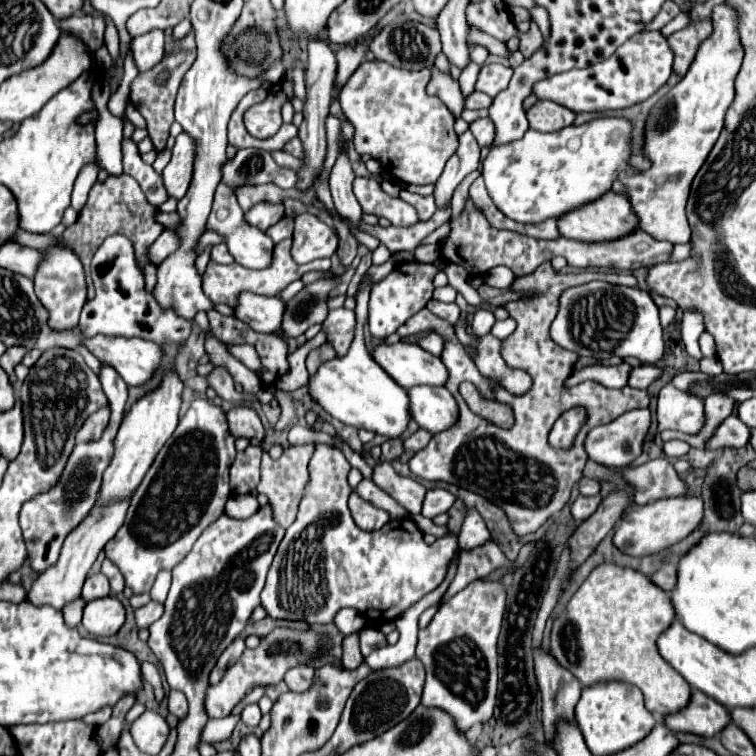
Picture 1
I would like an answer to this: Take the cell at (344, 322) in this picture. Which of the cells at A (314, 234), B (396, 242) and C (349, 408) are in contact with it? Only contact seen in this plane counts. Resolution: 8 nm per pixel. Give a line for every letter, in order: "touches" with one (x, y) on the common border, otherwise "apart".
A: apart
B: apart
C: touches (353, 337)

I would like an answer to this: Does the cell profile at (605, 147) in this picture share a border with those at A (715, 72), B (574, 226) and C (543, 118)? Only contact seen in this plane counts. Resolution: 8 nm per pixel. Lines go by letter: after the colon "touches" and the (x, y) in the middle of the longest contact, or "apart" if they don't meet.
A: touches (628, 174)
B: touches (583, 204)
C: touches (550, 131)

